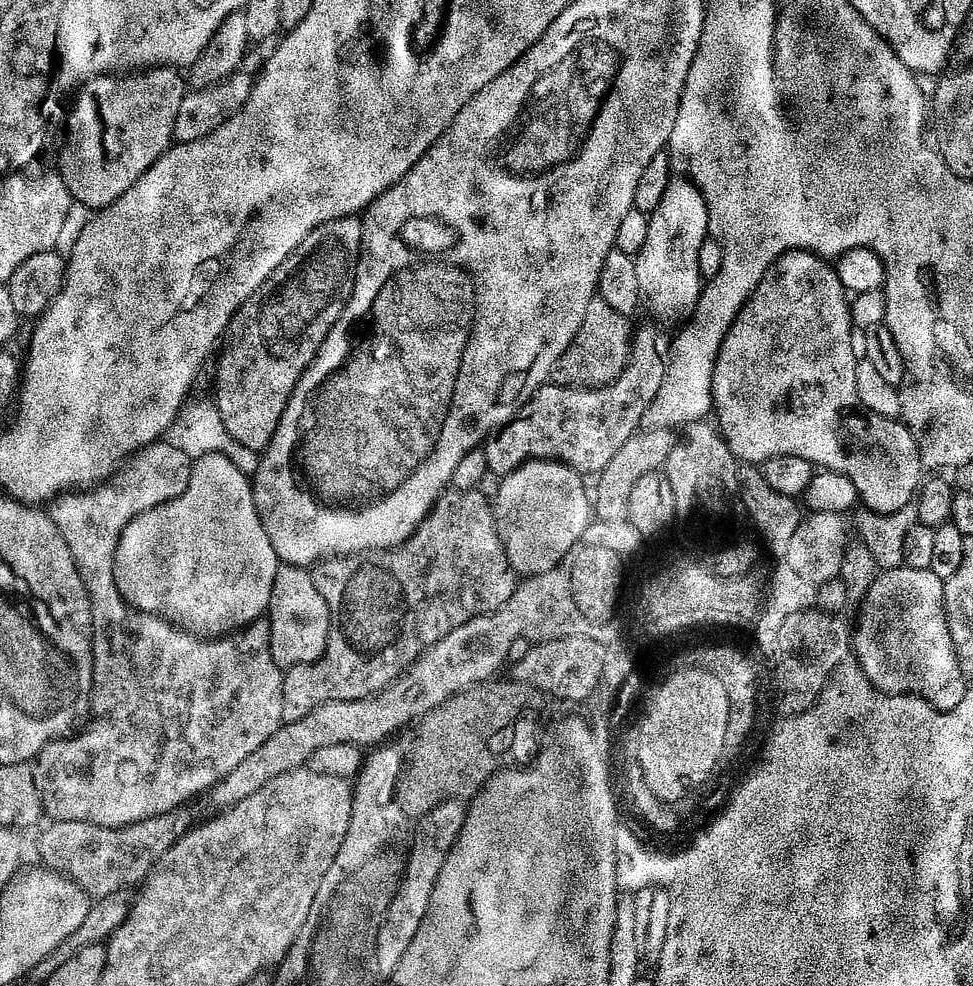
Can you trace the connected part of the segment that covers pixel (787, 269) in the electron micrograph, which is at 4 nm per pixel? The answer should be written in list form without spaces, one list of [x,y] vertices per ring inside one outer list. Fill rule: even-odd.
[[[787,252],[780,257],[740,311],[720,348],[712,383],[714,416],[720,419],[718,428],[728,443],[728,449],[737,461],[745,465],[764,466],[767,460],[776,460],[779,456],[793,456],[796,462],[804,461],[804,432],[760,432],[764,420],[756,420],[756,416],[760,416],[764,408],[772,408],[776,396],[788,392],[784,384],[792,384],[792,376],[804,372],[804,360],[836,360],[836,352],[848,352],[854,343],[849,293],[845,292],[835,271],[831,267],[824,268],[824,264],[823,259],[806,258],[803,252]],[[772,376],[776,376],[776,396],[772,396]]]

